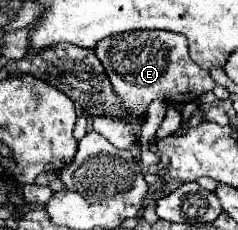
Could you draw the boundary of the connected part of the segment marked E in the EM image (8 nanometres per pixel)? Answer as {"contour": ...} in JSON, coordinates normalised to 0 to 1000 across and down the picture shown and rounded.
{"contour":[[[580,130],[437,165],[403,200],[403,243],[429,270],[479,400],[513,443],[513,478],[605,496],[647,435],[697,452],[782,452],[832,435],[908,365],[790,243],[790,191],[765,148],[681,130]]]}

